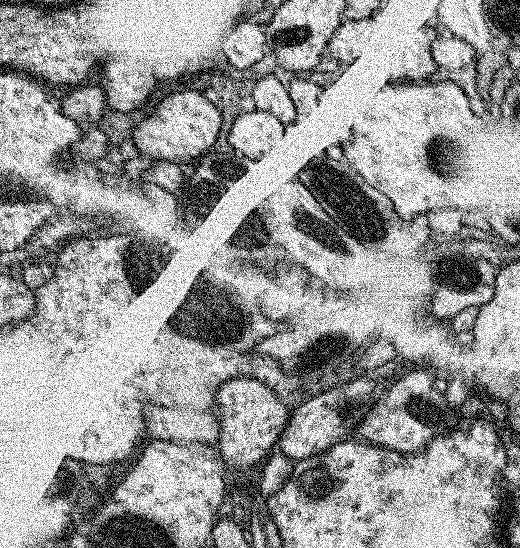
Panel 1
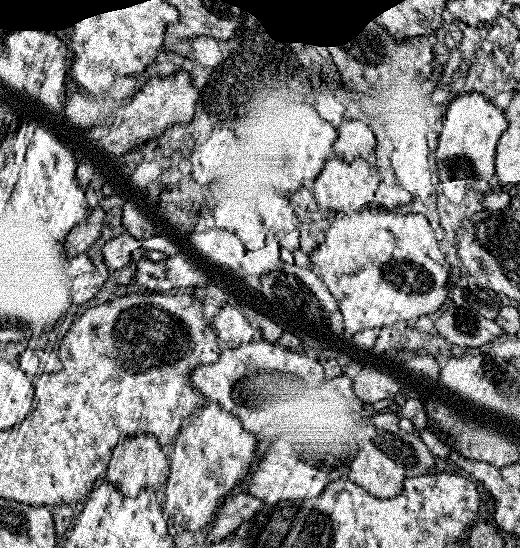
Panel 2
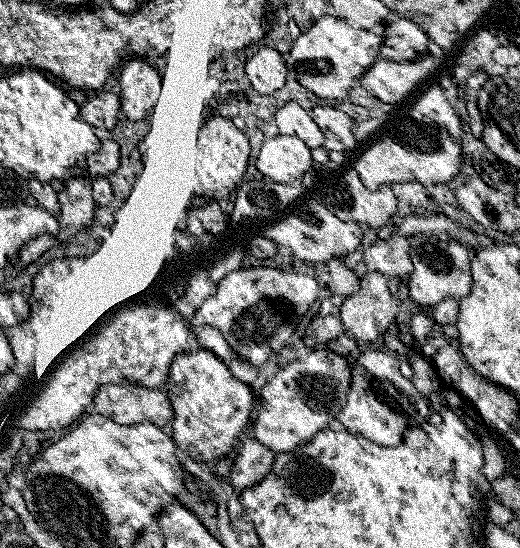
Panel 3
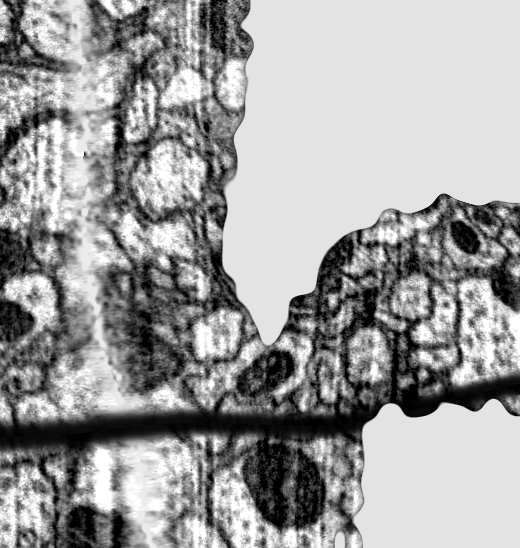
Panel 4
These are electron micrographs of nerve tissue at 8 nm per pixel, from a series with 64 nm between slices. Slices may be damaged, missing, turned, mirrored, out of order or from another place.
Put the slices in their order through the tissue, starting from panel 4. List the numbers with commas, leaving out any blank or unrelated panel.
4, 2, 3, 1

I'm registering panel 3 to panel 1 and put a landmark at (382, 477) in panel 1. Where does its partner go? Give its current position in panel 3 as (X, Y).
(369, 470)

